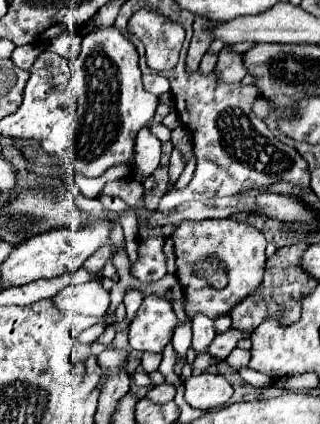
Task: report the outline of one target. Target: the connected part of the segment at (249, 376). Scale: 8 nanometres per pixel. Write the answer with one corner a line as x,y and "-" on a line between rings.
244,366
244,368
240,368
240,372
238,372
248,384
252,384
252,386
266,386
270,380
268,380
268,376
262,376
262,374
258,374
258,372
254,372
252,368
248,368
248,366

